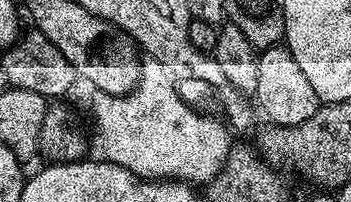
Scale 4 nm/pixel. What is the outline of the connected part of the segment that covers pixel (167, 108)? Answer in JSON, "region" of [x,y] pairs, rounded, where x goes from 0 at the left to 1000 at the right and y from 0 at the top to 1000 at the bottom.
{"region":[[[425,287],[402,302],[405,361],[393,416],[359,475],[322,475],[305,455],[271,450],[268,614],[279,629],[279,693],[291,708],[288,767],[330,822],[353,822],[376,861],[413,891],[516,891],[544,921],[584,921],[598,906],[638,822],[661,728],[661,653],[641,609],[573,574],[538,535],[504,455],[499,401],[453,297]]]}

